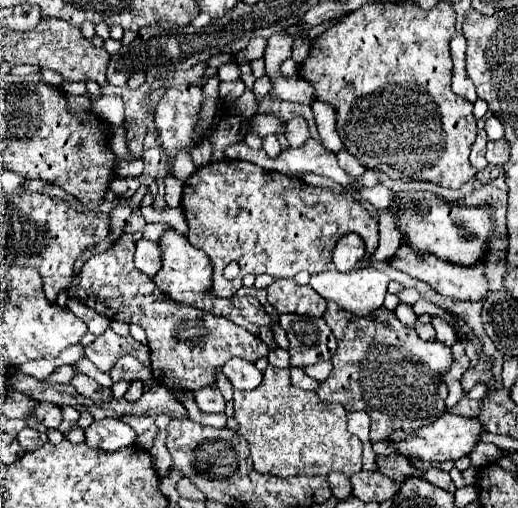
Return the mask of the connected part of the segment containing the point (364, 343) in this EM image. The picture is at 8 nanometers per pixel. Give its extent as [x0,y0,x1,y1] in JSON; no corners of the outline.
[317,304,453,440]

